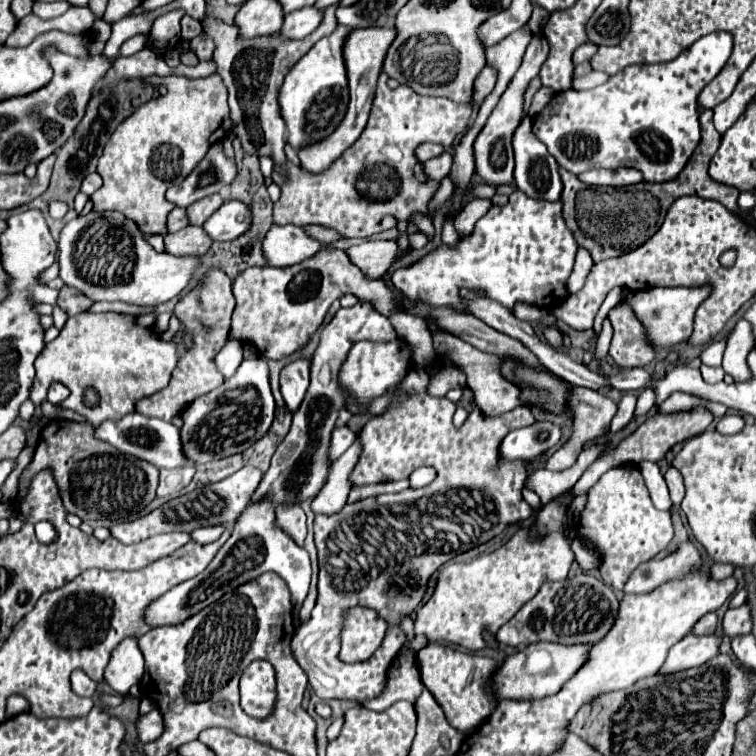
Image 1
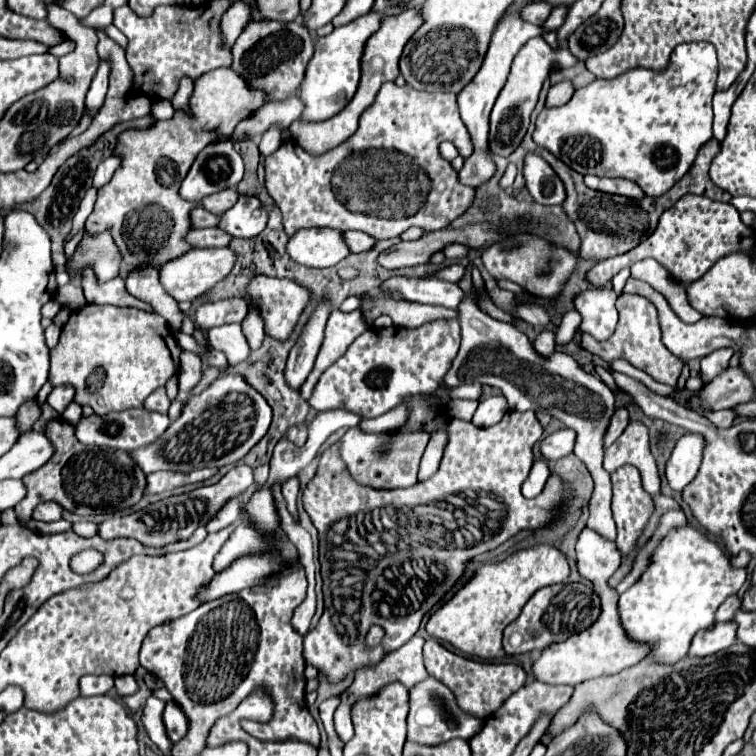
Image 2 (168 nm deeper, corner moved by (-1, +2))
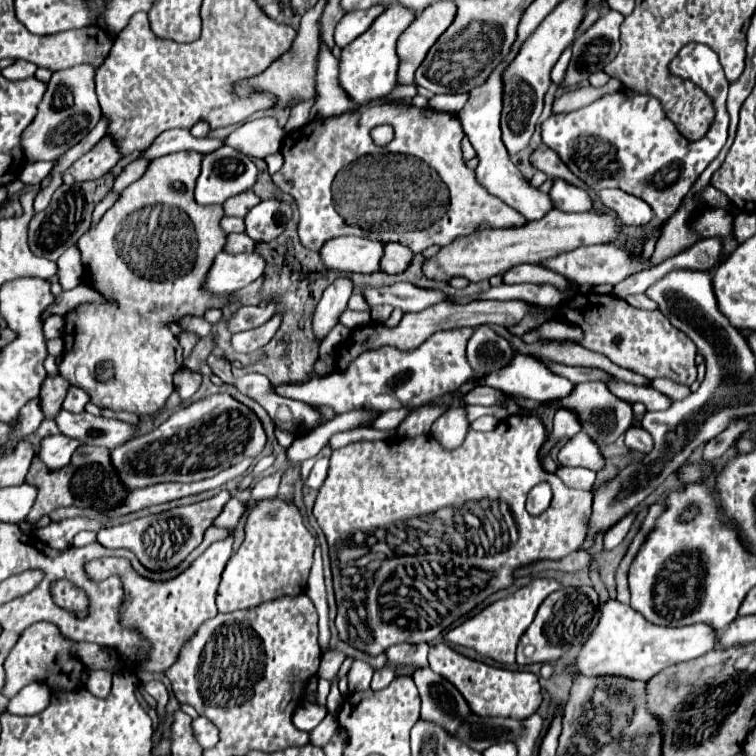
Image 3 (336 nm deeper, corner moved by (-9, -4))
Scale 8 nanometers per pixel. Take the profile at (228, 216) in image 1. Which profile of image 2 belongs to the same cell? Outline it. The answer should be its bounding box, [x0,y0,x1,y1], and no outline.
[219,195,267,239]

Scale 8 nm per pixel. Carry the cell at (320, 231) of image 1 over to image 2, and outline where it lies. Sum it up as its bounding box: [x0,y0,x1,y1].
[343,231,375,253]

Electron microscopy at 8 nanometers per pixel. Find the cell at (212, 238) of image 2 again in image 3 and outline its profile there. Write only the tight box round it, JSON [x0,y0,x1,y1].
[227,233,257,253]

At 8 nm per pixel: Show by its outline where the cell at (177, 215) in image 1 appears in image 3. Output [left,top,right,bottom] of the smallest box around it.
[221,217,245,233]

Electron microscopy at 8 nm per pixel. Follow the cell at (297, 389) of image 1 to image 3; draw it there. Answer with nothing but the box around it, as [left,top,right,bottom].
[313,277,353,339]

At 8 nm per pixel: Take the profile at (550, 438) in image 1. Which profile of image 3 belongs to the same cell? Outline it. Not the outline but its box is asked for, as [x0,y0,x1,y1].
[559,431,605,473]

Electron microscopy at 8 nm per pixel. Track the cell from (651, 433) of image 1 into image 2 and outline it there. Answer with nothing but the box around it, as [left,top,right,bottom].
[691,367,755,411]

